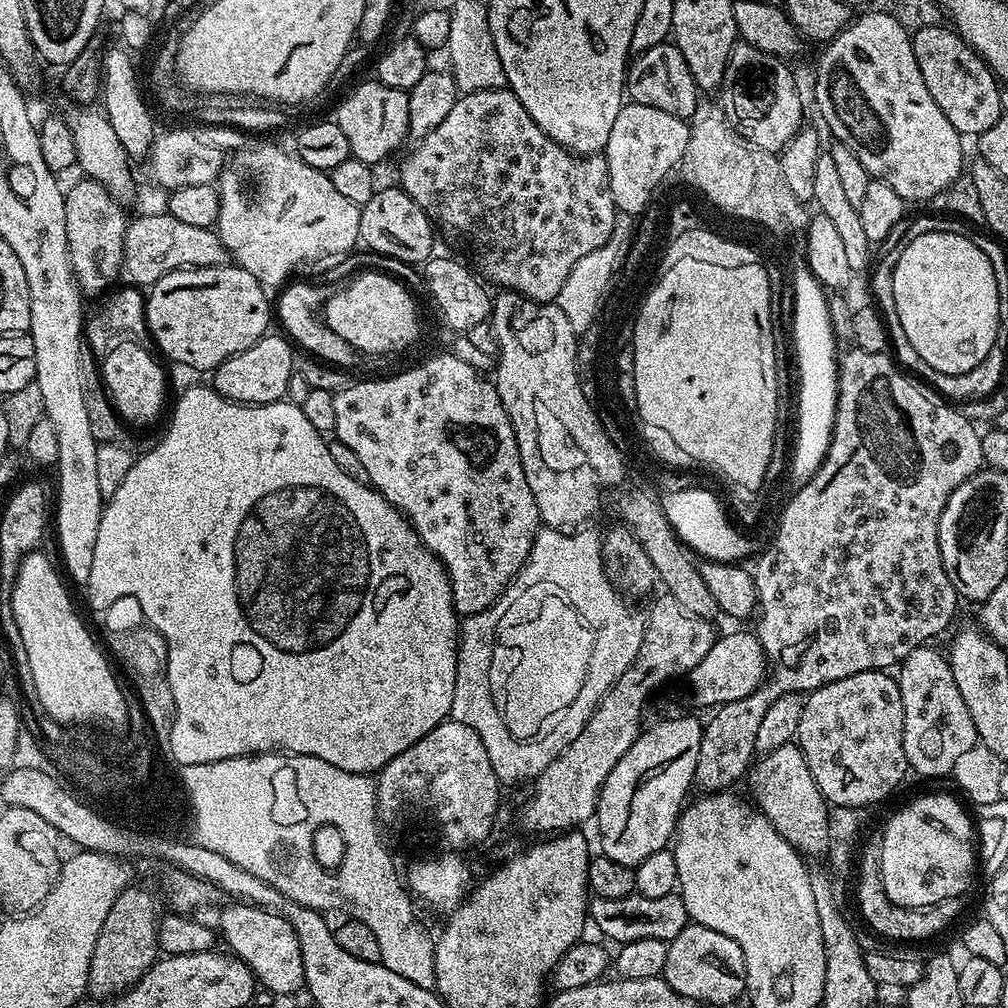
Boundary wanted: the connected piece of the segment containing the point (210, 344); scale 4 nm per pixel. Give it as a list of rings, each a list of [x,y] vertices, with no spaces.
[[[225,266],[223,268],[180,268],[176,272],[171,272],[170,274],[166,274],[162,278],[158,278],[156,280],[155,284],[151,285],[151,287],[149,287],[147,289],[146,311],[148,314],[148,331],[150,333],[151,343],[153,343],[153,342],[156,343],[157,346],[160,347],[161,350],[164,351],[165,354],[168,355],[169,358],[172,359],[173,362],[176,364],[185,364],[185,366],[188,368],[208,368],[207,370],[215,370],[219,364],[221,364],[222,362],[226,362],[226,358],[230,358],[234,354],[238,354],[242,350],[246,350],[250,346],[254,346],[254,342],[258,342],[259,340],[261,340],[261,338],[264,337],[264,335],[269,331],[268,319],[270,319],[270,318],[273,319],[274,312],[273,312],[273,309],[270,307],[270,300],[269,300],[269,304],[268,304],[268,296],[267,295],[269,296],[269,293],[266,291],[264,285],[262,285],[258,282],[258,278],[254,278],[254,274],[250,274],[246,270],[242,270],[241,268],[238,268],[235,266]]]

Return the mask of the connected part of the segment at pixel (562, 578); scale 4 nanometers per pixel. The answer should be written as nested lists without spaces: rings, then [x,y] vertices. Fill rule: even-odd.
[[[541,527],[528,560],[520,567],[516,579],[504,589],[495,604],[467,617],[458,628],[451,719],[470,726],[480,735],[482,746],[486,746],[486,754],[490,754],[490,766],[494,766],[494,774],[504,786],[516,784],[519,780],[535,781],[542,770],[546,770],[546,766],[550,766],[550,762],[554,762],[554,758],[558,758],[562,750],[566,750],[566,746],[570,746],[570,742],[574,742],[574,738],[582,734],[586,722],[600,705],[601,698],[607,694],[610,686],[614,686],[614,682],[618,682],[618,678],[622,678],[642,646],[645,617],[641,613],[639,616],[627,604],[629,601],[608,579],[608,574],[604,571],[601,533],[584,531]],[[539,584],[547,584],[559,590],[564,599],[571,602],[574,610],[578,610],[578,614],[594,634],[594,650],[582,690],[578,690],[578,698],[574,698],[574,703],[566,710],[564,734],[558,734],[558,730],[554,730],[554,740],[522,744],[513,742],[512,736],[506,734],[504,724],[508,724],[508,720],[504,720],[500,700],[496,700],[496,688],[492,688],[492,680],[500,676],[500,664],[496,664],[496,644],[492,644],[492,640],[496,640],[496,632],[492,632],[492,627],[496,620],[500,620],[500,615],[515,604],[519,596]]]

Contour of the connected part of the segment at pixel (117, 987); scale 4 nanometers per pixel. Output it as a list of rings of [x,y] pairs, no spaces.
[[[129,886],[120,891],[114,906],[110,906],[110,914],[106,914],[106,922],[102,922],[98,942],[94,942],[88,975],[88,992],[93,997],[118,996],[134,987],[158,959],[160,904],[152,897],[150,889],[136,887]]]

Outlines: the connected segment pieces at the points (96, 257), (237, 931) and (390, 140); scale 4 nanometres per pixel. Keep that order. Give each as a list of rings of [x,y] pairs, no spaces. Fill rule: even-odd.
[[[80,178],[80,181],[78,181],[72,189],[69,187],[67,191],[65,191],[64,205],[66,206],[66,246],[68,247],[68,253],[70,254],[72,273],[76,276],[76,283],[81,293],[88,295],[89,292],[90,295],[97,295],[96,297],[99,297],[101,294],[107,293],[109,289],[117,283],[115,280],[118,278],[121,279],[122,276],[122,269],[124,267],[124,235],[126,234],[126,230],[130,223],[129,217],[124,217],[124,212],[126,212],[125,205],[118,203],[118,201],[110,194],[110,190],[106,190],[106,186],[102,186],[96,180],[90,180],[87,178]]]
[[[243,902],[229,903],[229,908],[220,916],[220,932],[228,943],[227,951],[250,969],[261,989],[268,989],[276,998],[292,996],[304,988],[304,971],[302,970],[302,950],[298,950],[298,934],[286,918],[276,916],[265,908]]]
[[[369,78],[337,106],[334,119],[338,126],[342,126],[346,142],[350,142],[351,159],[379,165],[379,160],[390,155],[403,142],[404,136],[409,135],[407,91],[391,88],[375,78]]]

